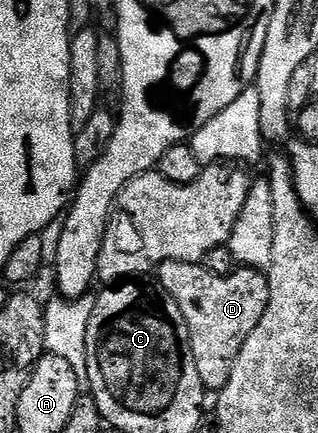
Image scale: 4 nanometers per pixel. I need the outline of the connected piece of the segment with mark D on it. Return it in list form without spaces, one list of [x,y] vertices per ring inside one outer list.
[[[181,261],[162,263],[158,276],[160,276],[159,285],[172,296],[174,303],[178,303],[178,311],[182,311],[182,319],[186,319],[186,327],[190,335],[190,351],[194,351],[194,367],[198,367],[198,379],[202,379],[205,390],[224,389],[230,379],[234,359],[238,359],[238,351],[242,351],[242,343],[250,339],[250,331],[258,327],[258,319],[262,319],[266,311],[266,303],[270,299],[267,276],[261,270],[240,267],[223,277],[211,274],[201,264],[191,265]]]

